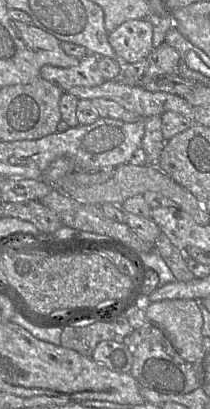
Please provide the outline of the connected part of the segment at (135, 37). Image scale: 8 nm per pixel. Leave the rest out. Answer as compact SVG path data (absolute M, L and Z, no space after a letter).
M146 19L127 20L108 34L108 41L122 64L147 59L153 48L153 26Z

